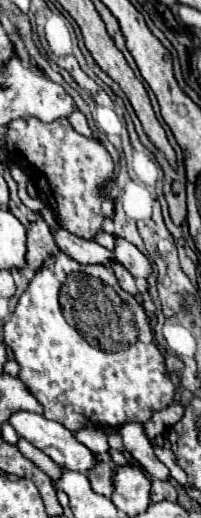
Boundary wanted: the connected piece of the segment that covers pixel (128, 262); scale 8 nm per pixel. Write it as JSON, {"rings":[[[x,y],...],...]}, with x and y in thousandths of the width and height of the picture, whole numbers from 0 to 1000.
{"rings":[[[577,459],[577,502],[667,533],[667,537],[736,537],[756,529],[746,502],[647,467],[617,459]]]}

